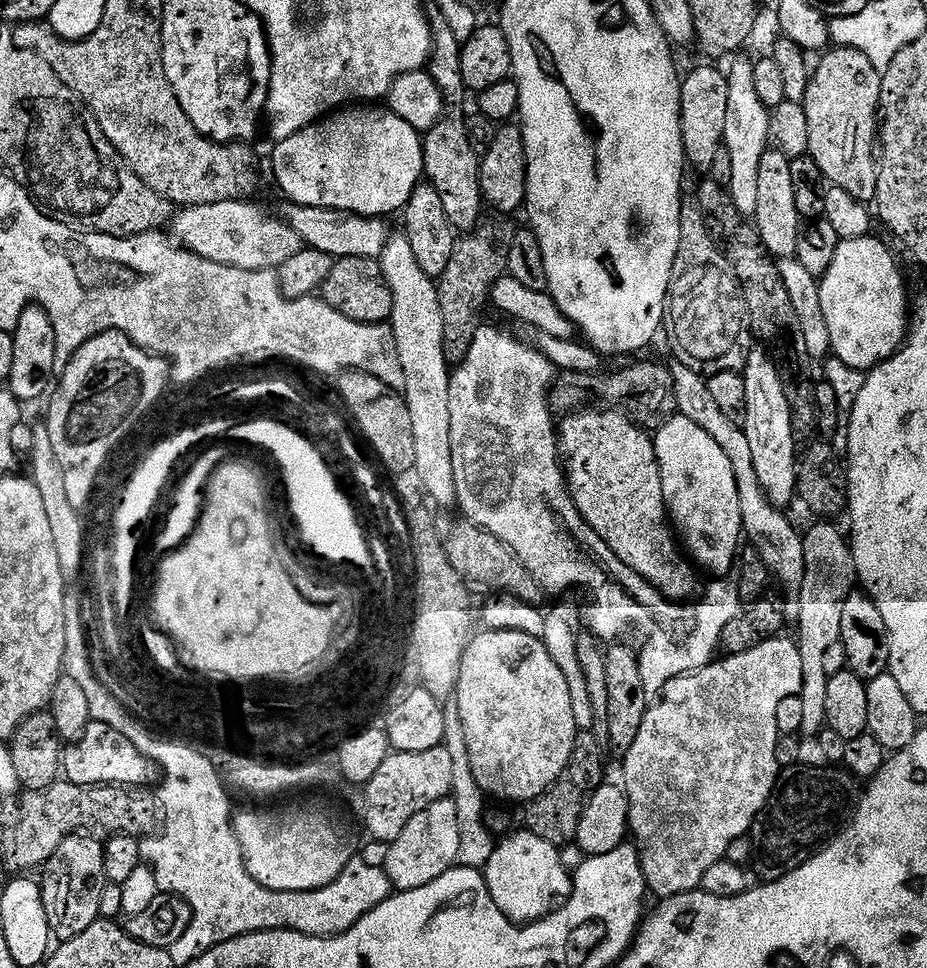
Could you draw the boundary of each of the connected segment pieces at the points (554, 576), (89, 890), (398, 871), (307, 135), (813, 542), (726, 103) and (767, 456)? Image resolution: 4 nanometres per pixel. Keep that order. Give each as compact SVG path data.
M487 326L477 328L476 337L467 356L459 361L450 372L450 454L454 458L454 486L456 487L456 503L459 511L464 511L461 512L463 519L473 522L483 531L496 535L502 543L505 543L510 551L532 572L545 593L568 592L571 588L581 588L582 591L588 592L588 596L592 601L589 602L588 609L582 612L582 616L588 619L586 628L589 633L606 642L608 639L608 641L611 641L613 638L623 637L620 636L623 632L637 632L644 639L644 645L639 645L638 648L640 669L642 670L642 686L649 698L659 697L663 693L664 687L674 678L686 676L690 672L701 672L717 659L722 630L726 630L726 626L730 626L732 619L741 615L742 612L742 603L739 598L739 582L736 578L713 579L711 581L713 584L704 592L704 601L701 604L668 600L658 589L650 586L638 574L634 574L634 570L630 570L630 566L626 566L626 562L622 562L616 557L614 550L610 550L610 546L606 546L606 542L602 542L602 538L598 538L598 534L594 534L594 530L584 521L582 514L572 501L572 493L569 492L568 482L564 478L560 445L558 443L558 424L554 419L554 414L548 408L548 392L552 388L552 381L558 375L558 370L539 350L530 344L524 343L513 333L512 336L508 332L503 332L500 328L487 328Z
M71 836L58 846L55 856L43 865L42 906L46 906L46 918L57 941L78 938L82 930L101 919L98 905L102 899L104 879L104 844L90 836Z
M452 798L439 800L426 806L426 810L414 814L402 834L388 844L388 857L383 869L396 892L418 890L418 886L427 886L457 867L458 848L459 824L455 802Z
M384 106L345 107L275 145L272 172L277 186L289 196L291 203L377 218L388 218L391 212L399 213L403 209L424 176L424 142L410 122L402 122L398 114L380 107Z
M816 522L808 532L803 533L804 538L804 573L802 574L802 586L798 593L800 601L796 604L796 632L800 653L802 654L802 690L799 697L802 702L802 726L800 732L808 734L814 722L814 714L819 719L826 716L826 698L823 696L823 685L828 681L825 669L826 650L830 646L840 643L842 634L842 606L847 596L852 593L857 585L856 567L854 566L853 552L849 541L840 534L839 530L830 525L830 522Z
M696 68L689 76L683 77L680 86L680 125L682 126L682 146L687 163L692 164L700 174L711 173L714 166L714 154L724 146L726 134L726 110L730 110L730 86L728 77L716 68Z
M754 350L749 354L742 373L746 382L746 418L743 430L746 442L750 442L750 451L754 457L754 471L766 498L775 508L784 510L791 500L797 499L796 465L798 463L798 441L792 432L790 406L786 406L786 390L782 390L780 375L776 364L767 351Z

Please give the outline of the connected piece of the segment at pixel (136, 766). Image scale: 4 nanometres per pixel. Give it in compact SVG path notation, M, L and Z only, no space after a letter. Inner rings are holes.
M95 722L80 735L79 740L73 740L63 749L62 772L69 784L115 784L117 786L144 786L148 780L149 760L140 753L138 748L116 728Z

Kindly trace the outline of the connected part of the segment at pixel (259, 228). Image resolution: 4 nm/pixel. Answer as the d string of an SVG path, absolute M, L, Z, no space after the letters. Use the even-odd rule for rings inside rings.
M227 200L206 206L184 208L175 213L170 225L170 236L177 245L183 246L196 256L222 266L238 270L279 270L282 262L294 258L305 248L302 238L283 219L275 220L248 200Z

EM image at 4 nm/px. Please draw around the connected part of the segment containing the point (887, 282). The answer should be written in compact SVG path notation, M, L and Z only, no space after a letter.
M869 234L841 240L834 262L830 262L830 270L819 277L822 315L826 318L826 327L830 329L831 355L863 373L875 368L881 360L889 360L907 340L910 327L910 300L908 304L908 288L904 285L900 264L892 257L891 250L874 237Z

